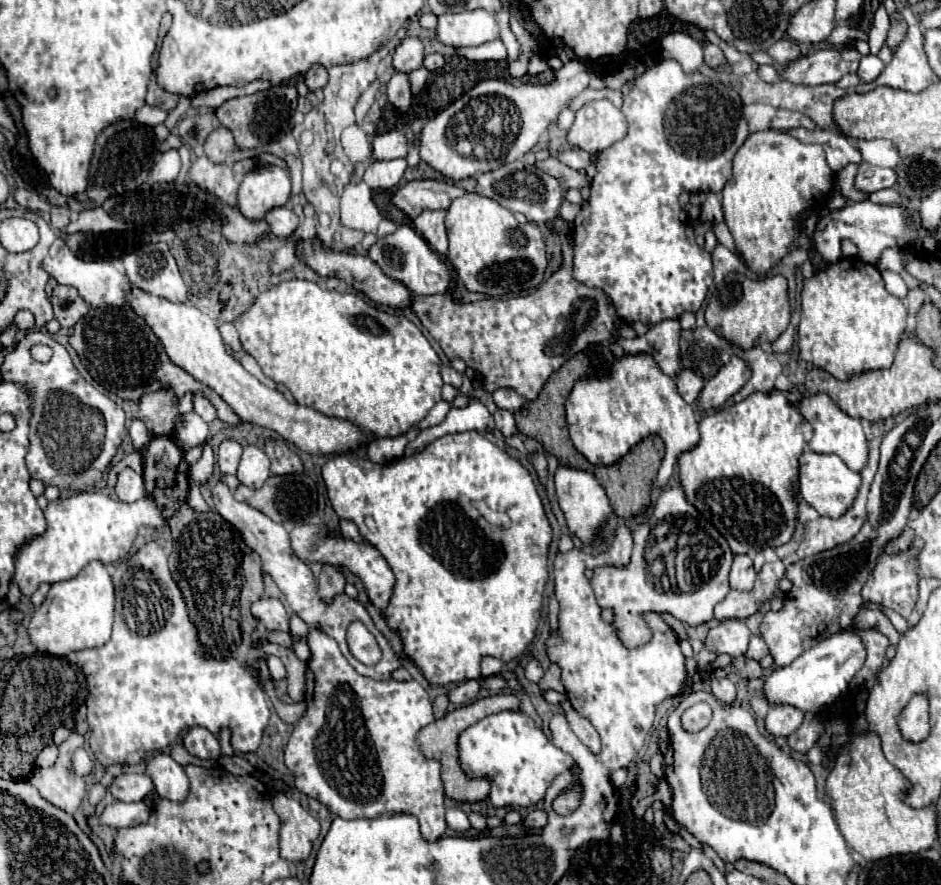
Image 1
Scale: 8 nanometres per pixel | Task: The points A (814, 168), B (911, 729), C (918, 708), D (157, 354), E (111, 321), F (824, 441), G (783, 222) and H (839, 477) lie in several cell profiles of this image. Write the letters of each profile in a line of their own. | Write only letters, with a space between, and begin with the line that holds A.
A G
B C
D E
F
H

